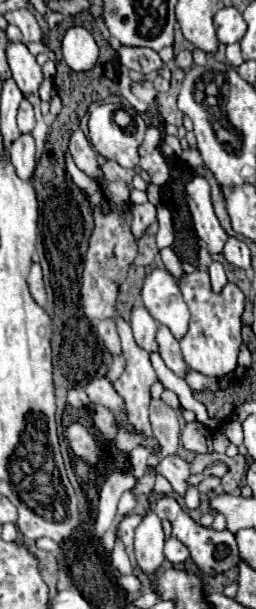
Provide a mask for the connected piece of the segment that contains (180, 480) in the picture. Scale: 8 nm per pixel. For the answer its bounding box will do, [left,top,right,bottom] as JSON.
[156,453,192,497]

